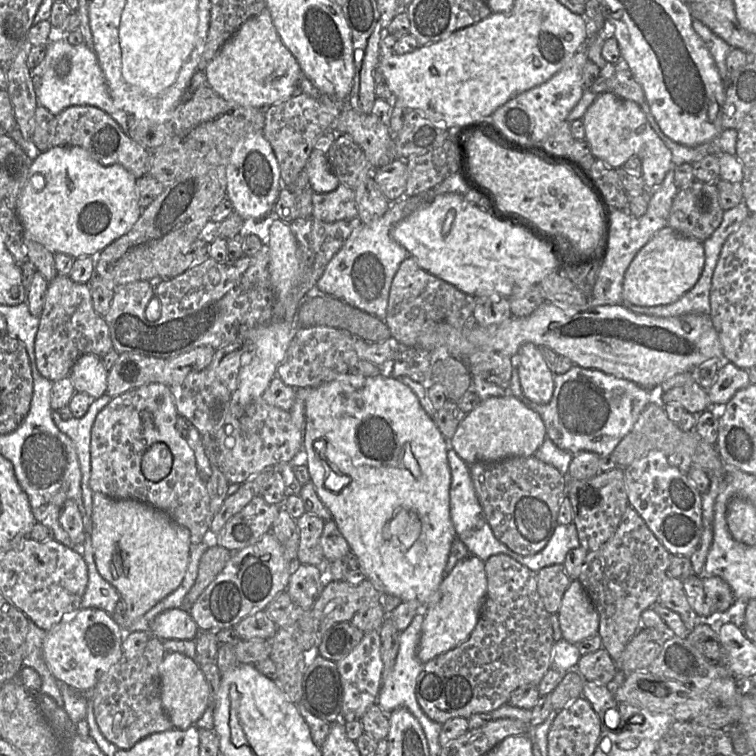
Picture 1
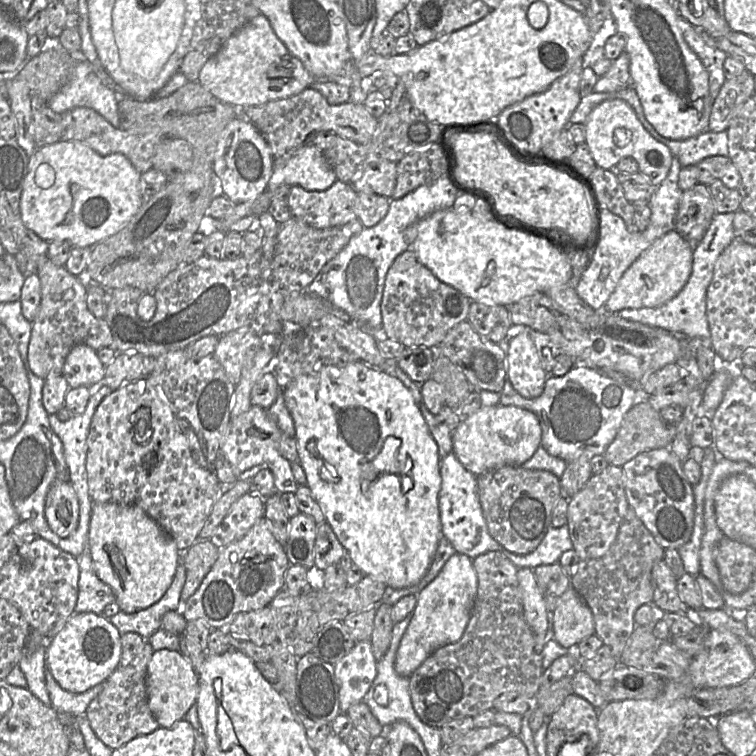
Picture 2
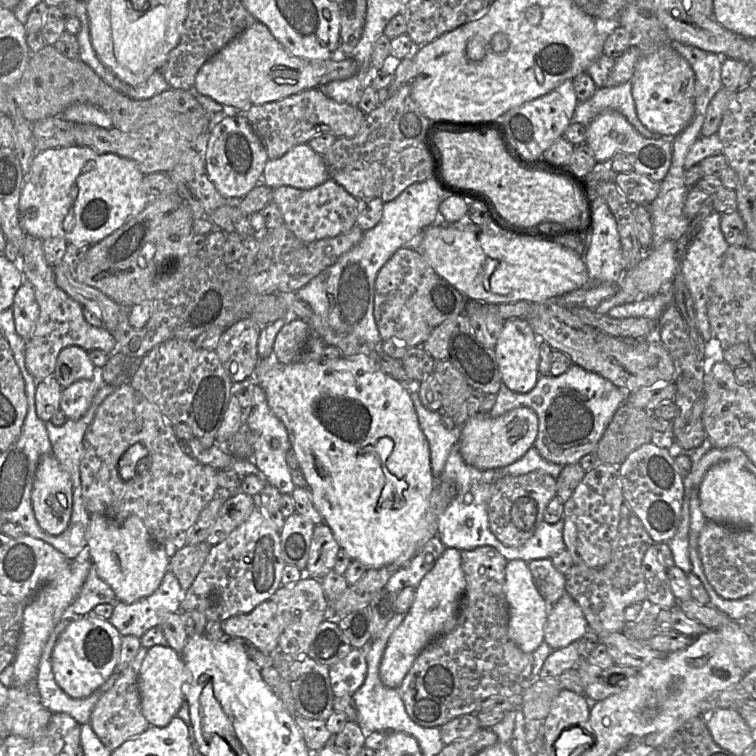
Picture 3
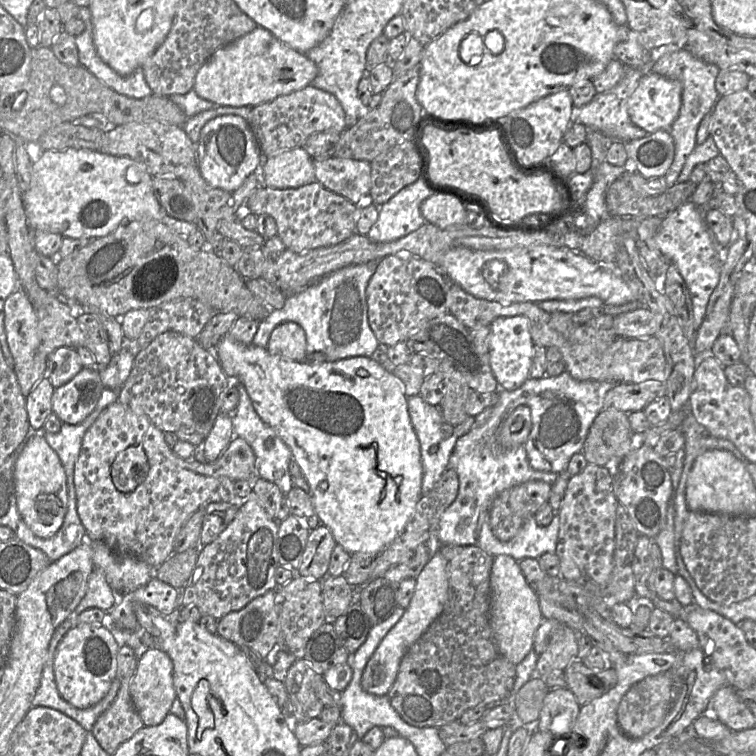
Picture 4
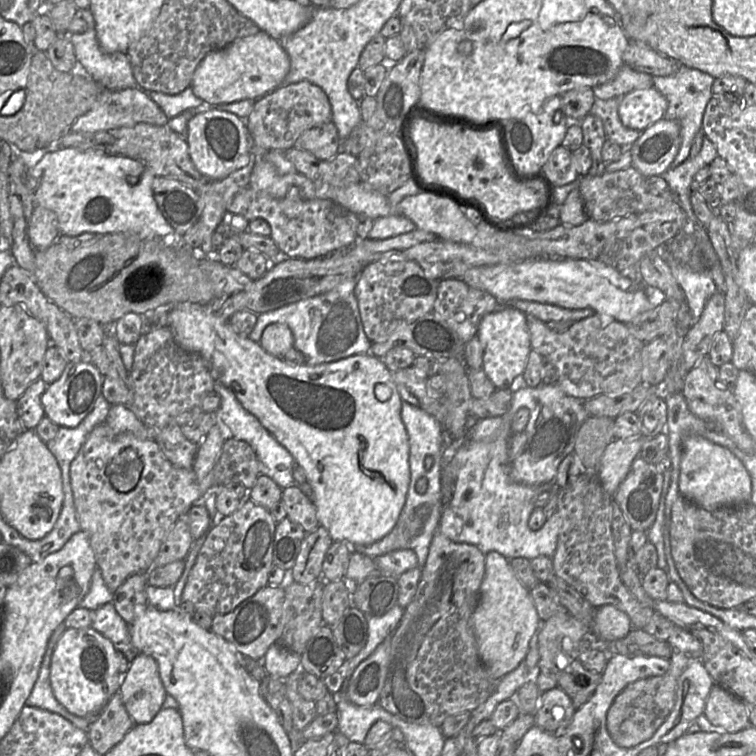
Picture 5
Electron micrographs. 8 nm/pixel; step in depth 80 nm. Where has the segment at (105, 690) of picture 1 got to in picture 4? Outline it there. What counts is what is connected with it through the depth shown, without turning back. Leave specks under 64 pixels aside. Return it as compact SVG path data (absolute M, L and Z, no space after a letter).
M120 683L115 699L90 730L109 755L144 726L133 704L129 683Z

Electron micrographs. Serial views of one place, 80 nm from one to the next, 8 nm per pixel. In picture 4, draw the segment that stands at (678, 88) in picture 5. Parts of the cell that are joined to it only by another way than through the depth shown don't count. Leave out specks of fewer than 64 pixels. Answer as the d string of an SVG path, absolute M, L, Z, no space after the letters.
M673 44L660 46L661 52L654 61L648 61L647 64L639 70L642 74L657 73L669 79L677 80L682 85L682 103L679 114L671 125L670 133L674 140L675 156L673 163L664 176L667 188L674 186L683 169L686 159L696 146L696 134L703 118L711 113L719 94L715 88L716 78L720 69L711 63L707 63L691 52Z

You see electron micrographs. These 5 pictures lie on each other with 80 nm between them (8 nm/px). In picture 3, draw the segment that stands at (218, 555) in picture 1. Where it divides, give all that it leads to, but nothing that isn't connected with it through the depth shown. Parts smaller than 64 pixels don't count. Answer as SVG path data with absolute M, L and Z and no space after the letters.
M206 542L186 545L170 557L168 571L172 572L186 591L200 572L212 546Z

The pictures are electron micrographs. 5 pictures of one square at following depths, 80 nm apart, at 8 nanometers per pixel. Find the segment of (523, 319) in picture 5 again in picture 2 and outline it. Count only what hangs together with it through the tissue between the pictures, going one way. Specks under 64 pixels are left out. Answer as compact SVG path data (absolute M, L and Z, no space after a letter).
M525 325L509 328L506 345L507 379L521 396L537 398L543 393L550 374L542 366L537 344L530 335L530 330L532 329Z

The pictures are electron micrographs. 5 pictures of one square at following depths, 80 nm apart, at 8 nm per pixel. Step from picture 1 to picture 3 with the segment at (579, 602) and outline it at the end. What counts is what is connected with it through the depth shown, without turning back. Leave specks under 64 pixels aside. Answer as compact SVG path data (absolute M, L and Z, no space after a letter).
M567 593L549 609L544 642L553 650L578 642L590 630L581 607Z

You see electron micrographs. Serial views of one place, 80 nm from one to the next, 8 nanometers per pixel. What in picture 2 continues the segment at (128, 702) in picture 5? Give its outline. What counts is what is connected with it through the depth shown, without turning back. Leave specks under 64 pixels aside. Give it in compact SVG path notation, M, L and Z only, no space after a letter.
M177 650L154 651L147 667L146 690L148 706L160 727L170 728L185 718L187 711L196 703L199 677L191 662Z

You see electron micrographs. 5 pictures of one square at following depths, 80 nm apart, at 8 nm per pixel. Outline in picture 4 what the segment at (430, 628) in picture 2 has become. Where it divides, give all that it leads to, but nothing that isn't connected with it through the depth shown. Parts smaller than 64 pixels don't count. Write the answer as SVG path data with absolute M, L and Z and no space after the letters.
M438 551L435 553L416 578L416 587L410 604L405 608L399 621L389 630L367 662L362 676L361 687L377 696L387 695L394 684L401 660L409 647L416 642L433 621L441 614L448 595L449 578L447 562Z

